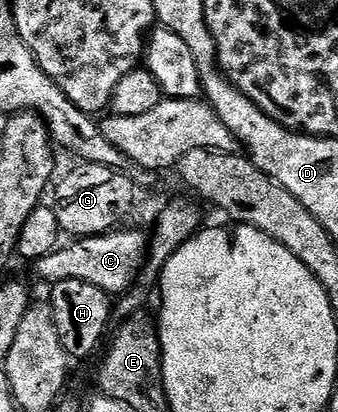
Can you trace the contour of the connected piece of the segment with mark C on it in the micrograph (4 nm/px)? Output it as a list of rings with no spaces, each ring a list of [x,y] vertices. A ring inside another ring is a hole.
[[[124,227],[122,230],[112,230],[103,232],[99,236],[85,236],[72,239],[71,244],[64,243],[62,246],[49,253],[45,258],[34,261],[33,268],[43,280],[48,280],[48,285],[54,286],[66,280],[80,280],[89,282],[89,286],[97,286],[102,292],[108,294],[122,294],[136,283],[137,277],[143,267],[143,262],[147,254],[148,237],[143,236],[133,229]]]

